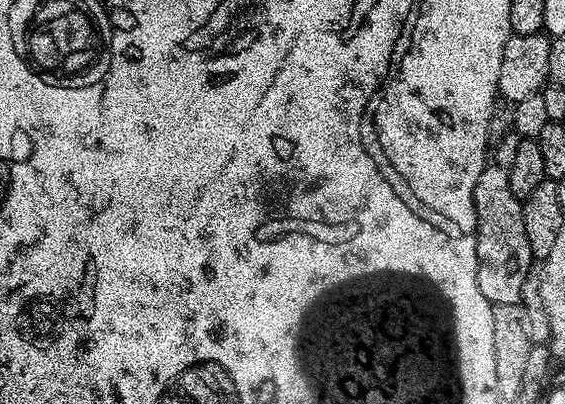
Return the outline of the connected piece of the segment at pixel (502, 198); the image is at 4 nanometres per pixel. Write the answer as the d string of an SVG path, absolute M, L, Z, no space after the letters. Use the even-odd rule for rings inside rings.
M486 165L482 173L478 173L478 185L474 185L474 209L478 289L482 289L482 297L493 305L521 302L525 298L524 286L528 283L528 274L534 271L534 260L530 253L530 240L526 237L524 204L514 189L510 189L507 167Z

